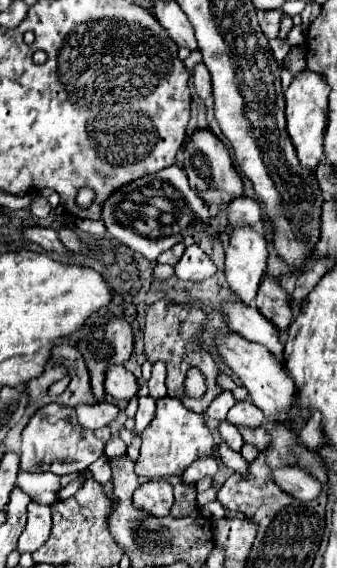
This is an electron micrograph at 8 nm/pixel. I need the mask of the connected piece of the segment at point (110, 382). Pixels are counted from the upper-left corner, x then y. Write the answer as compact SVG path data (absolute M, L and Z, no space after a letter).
M111 366L107 370L107 378L105 378L105 392L113 398L113 400L125 400L129 402L131 398L137 396L137 378L125 370L123 366Z

